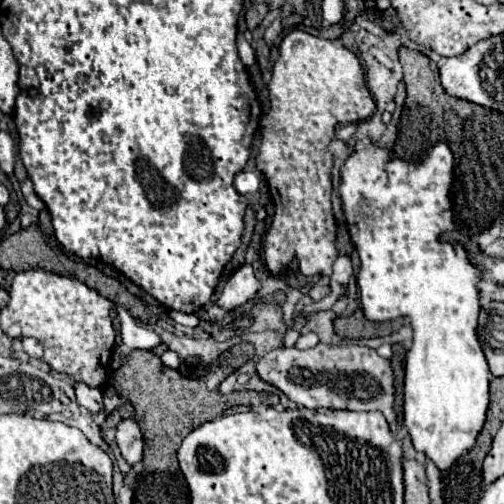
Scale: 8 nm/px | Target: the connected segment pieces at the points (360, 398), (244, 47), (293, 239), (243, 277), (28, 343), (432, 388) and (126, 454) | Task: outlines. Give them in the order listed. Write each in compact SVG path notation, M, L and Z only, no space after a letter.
M315 345L307 351L301 349L275 349L267 353L263 359L257 361L257 375L281 389L291 401L295 401L301 407L307 409L347 409L347 411L381 411L387 419L387 423L395 423L395 411L393 411L393 371L387 359L379 357L375 349L363 347L363 345Z
M241 33L237 35L237 49L239 49L239 57L241 57L243 65L249 69L255 63L255 53L253 53L251 45L247 43L247 39Z
M293 29L283 37L279 45L279 59L273 65L267 89L271 109L261 119L263 139L257 155L257 169L263 173L267 185L271 187L269 191L275 203L275 215L263 241L266 266L271 273L277 275L284 272L295 259L299 263L301 275L331 277L331 265L339 253L335 247L337 223L331 207L333 155L329 153L329 143L335 139L335 125L367 121L375 111L373 97L365 85L363 67L349 49L336 44L335 40Z
M243 265L239 267L227 281L227 285L223 287L221 297L217 299L217 305L225 311L231 311L235 307L245 305L247 301L255 299L257 291L259 291L259 281L255 279L255 271L251 265Z
M23 339L23 349L29 357L35 357L35 359L43 357L43 345L37 339Z
M361 139L355 143L353 153L349 155L349 159L345 161L343 169L341 169L341 199L343 199L343 213L347 219L347 227L353 239L353 245L359 251L359 275L357 275L357 285L359 285L359 293L361 293L361 307L365 311L365 317L371 321L389 321L389 319L397 319L407 315L411 319L413 325L413 345L411 351L405 357L405 393L403 393L403 425L409 431L409 437L413 441L415 451L423 451L439 471L447 471L457 459L461 459L463 455L467 455L475 441L477 435L483 429L485 423L485 413L487 413L487 405L489 405L489 365L485 361L483 349L477 341L477 313L479 313L479 291L477 291L477 281L481 279L481 271L477 267L473 267L467 261L467 253L461 245L451 245L451 243L441 243L437 237L443 231L453 229L453 215L451 215L451 183L453 183L453 155L447 143L435 143L431 147L431 151L427 153L427 157L423 157L421 163L405 163L403 159L395 157L393 151L383 149L379 143L371 141L371 139Z
M123 419L115 427L115 435L117 435L117 443L119 443L123 459L129 465L139 463L143 459L143 433L139 425L133 419Z

